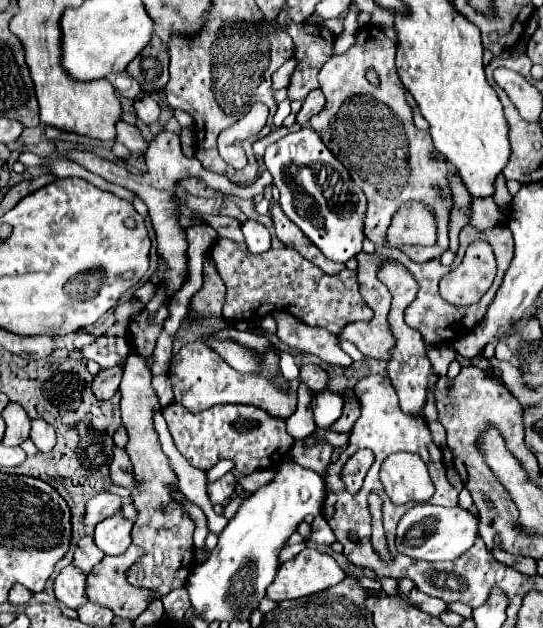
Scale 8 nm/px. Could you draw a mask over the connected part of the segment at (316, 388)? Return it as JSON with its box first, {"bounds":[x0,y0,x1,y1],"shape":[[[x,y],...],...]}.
{"bounds":[301,364,329,396],"shape":[[[303,364],[303,366],[301,366],[301,382],[303,382],[305,386],[309,386],[311,392],[313,392],[313,396],[315,396],[317,392],[327,390],[329,376],[327,376],[327,372],[325,372],[323,368],[319,368],[319,366]]]}

